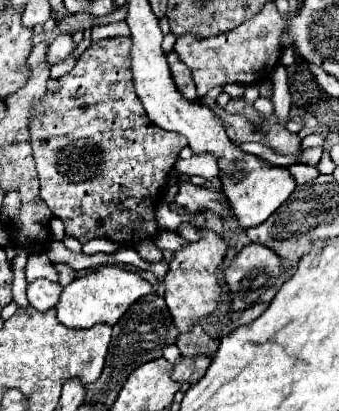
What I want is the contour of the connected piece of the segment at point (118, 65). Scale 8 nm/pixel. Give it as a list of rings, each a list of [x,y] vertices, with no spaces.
[[[109,38],[93,42],[77,66],[61,78],[61,90],[47,94],[41,106],[37,106],[35,120],[31,124],[31,144],[41,180],[41,198],[65,224],[65,234],[81,244],[93,238],[107,238],[123,248],[137,248],[143,240],[155,240],[163,228],[155,220],[155,206],[167,186],[167,178],[179,158],[179,152],[187,146],[181,134],[167,132],[155,126],[135,94],[131,82],[131,40]]]

